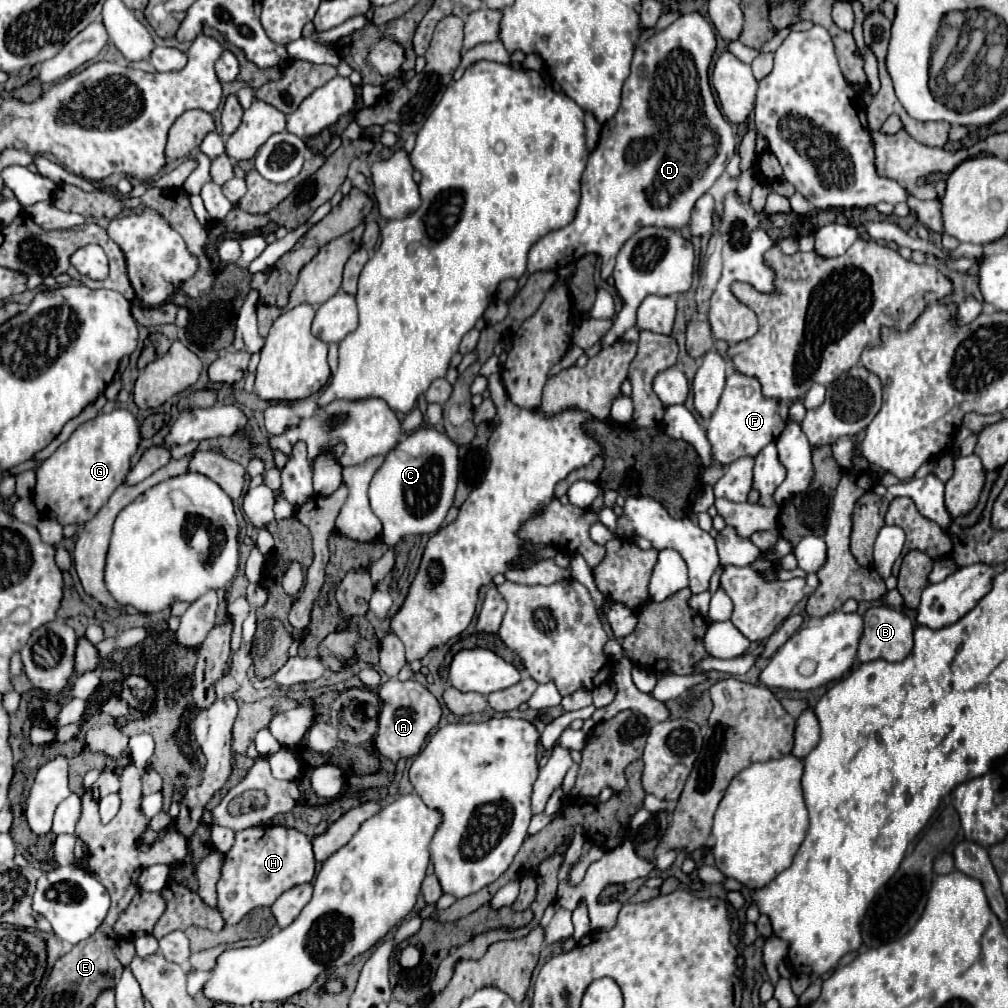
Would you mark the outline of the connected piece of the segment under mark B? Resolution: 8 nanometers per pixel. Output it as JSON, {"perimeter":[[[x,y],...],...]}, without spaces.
{"perimeter":[[[885,604],[879,606],[871,606],[865,614],[863,614],[863,636],[859,640],[859,650],[857,650],[857,658],[859,662],[871,662],[871,660],[887,660],[887,662],[899,662],[903,660],[911,648],[913,648],[913,622],[909,620],[909,616],[901,610],[889,608]]]}

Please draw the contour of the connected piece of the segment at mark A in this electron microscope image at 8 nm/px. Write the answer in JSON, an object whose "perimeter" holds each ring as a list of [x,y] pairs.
{"perimeter":[[[391,678],[379,688],[379,698],[383,702],[379,714],[379,734],[375,736],[379,754],[391,762],[415,756],[421,750],[427,734],[437,726],[441,718],[441,706],[437,698],[417,680],[401,682],[397,678]]]}

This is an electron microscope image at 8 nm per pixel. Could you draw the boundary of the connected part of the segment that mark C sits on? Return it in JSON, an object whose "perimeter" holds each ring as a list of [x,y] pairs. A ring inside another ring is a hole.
{"perimeter":[[[419,428],[413,434],[405,436],[385,458],[383,466],[377,470],[377,474],[371,480],[369,488],[369,500],[371,508],[377,514],[377,518],[383,522],[383,542],[387,546],[395,546],[401,538],[413,534],[435,534],[445,516],[447,510],[453,504],[455,488],[457,488],[457,476],[459,476],[459,458],[457,458],[457,446],[435,428]]]}

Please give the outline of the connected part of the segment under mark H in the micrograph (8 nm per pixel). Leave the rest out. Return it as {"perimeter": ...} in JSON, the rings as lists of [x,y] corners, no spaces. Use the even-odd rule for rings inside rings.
{"perimeter":[[[257,826],[235,834],[235,844],[225,854],[221,880],[217,884],[217,908],[227,924],[237,924],[249,910],[273,906],[273,902],[289,888],[311,882],[315,876],[315,856],[311,840],[291,828]]]}

